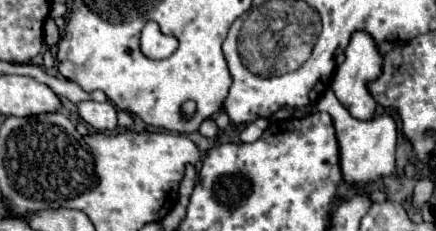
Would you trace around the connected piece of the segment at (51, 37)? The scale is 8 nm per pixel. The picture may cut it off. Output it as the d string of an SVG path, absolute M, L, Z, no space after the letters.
M52 17L46 19L46 25L44 25L44 41L46 41L48 47L58 45L58 41L60 41L60 31L58 31L58 27L56 27Z

